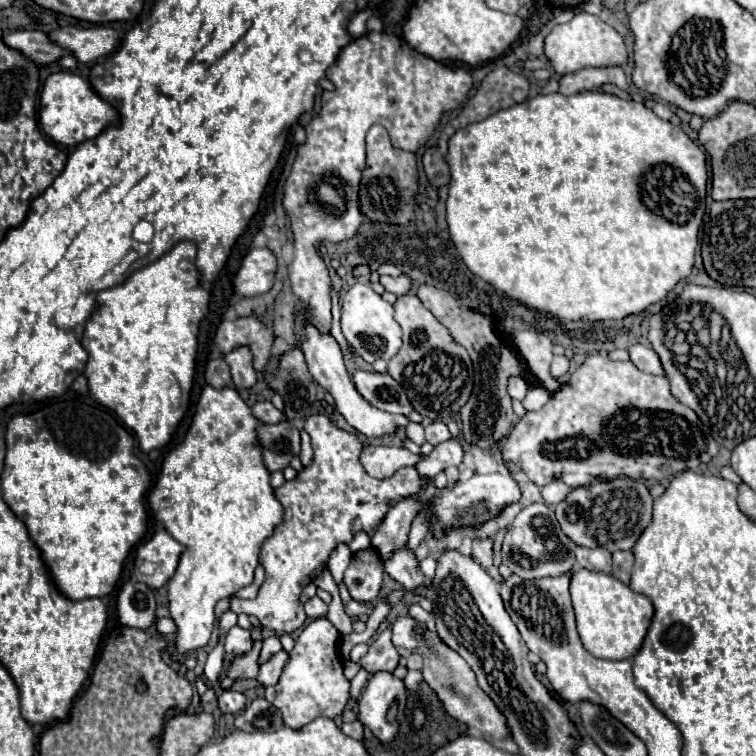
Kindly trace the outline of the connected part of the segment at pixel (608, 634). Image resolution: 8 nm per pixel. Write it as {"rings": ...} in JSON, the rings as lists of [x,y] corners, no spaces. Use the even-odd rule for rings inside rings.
{"rings":[[[578,568],[574,572],[570,580],[570,594],[576,612],[578,634],[584,648],[592,656],[604,660],[628,660],[640,650],[654,616],[654,606],[650,598],[632,592],[614,576],[590,572],[586,568]]]}

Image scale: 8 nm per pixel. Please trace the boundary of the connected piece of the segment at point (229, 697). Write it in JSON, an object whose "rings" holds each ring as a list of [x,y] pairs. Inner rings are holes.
{"rings":[[[224,690],[218,696],[218,706],[220,706],[222,712],[236,714],[236,712],[240,712],[240,710],[246,708],[246,702],[248,702],[246,696],[242,692],[238,692],[238,690]]]}

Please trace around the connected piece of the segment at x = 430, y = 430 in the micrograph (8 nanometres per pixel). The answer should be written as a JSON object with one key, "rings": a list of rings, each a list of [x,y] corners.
{"rings":[[[434,420],[432,424],[428,424],[426,426],[426,440],[430,442],[430,444],[440,444],[440,442],[446,442],[446,440],[450,440],[452,438],[452,434],[450,434],[450,430],[448,430],[448,426],[444,424],[444,422],[440,422],[440,420]]]}

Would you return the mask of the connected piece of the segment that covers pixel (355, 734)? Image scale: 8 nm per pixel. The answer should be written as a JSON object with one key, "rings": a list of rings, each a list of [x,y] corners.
{"rings":[[[354,720],[354,722],[348,722],[342,726],[342,732],[354,740],[362,740],[362,730],[364,730],[364,726],[360,720]]]}

